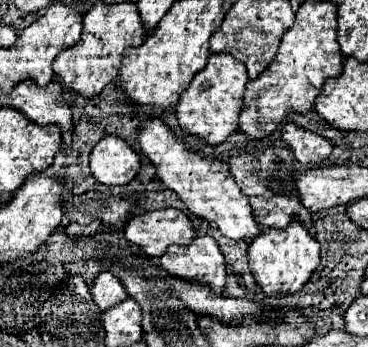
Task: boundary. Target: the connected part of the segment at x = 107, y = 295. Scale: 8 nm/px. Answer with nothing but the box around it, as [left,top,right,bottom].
[91,271,129,311]

